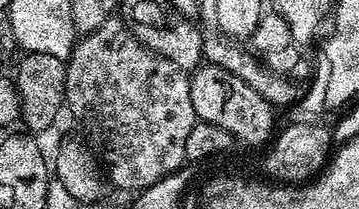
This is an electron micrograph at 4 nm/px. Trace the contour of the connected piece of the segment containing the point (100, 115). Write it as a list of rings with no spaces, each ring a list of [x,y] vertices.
[[[119,16],[109,17],[95,31],[83,34],[75,42],[66,67],[64,105],[76,119],[87,142],[95,144],[113,188],[139,193],[185,164],[189,132],[197,121],[190,77],[170,60],[156,56],[140,44]]]

